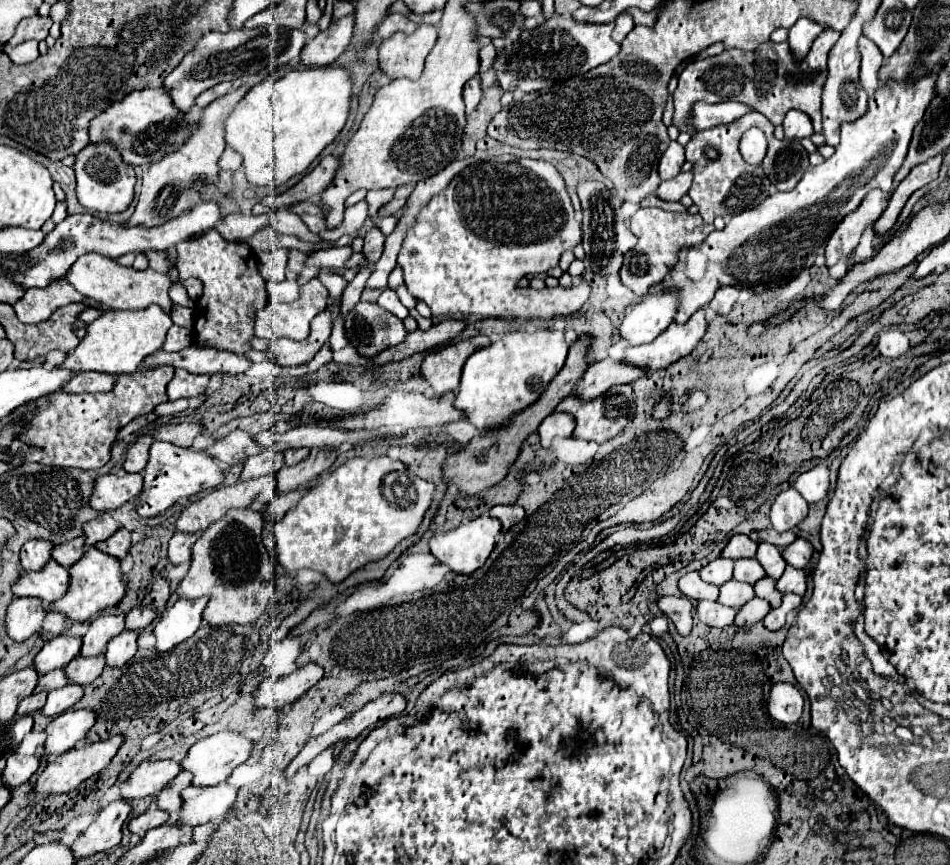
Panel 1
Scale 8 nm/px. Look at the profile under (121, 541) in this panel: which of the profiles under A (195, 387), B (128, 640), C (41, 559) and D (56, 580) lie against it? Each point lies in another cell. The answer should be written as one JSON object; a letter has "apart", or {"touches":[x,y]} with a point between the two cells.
{"A":"apart","B":"apart","C":"apart","D":"apart"}

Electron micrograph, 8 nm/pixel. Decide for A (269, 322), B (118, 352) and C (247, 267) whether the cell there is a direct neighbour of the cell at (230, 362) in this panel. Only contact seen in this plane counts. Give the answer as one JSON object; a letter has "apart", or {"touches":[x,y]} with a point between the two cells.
{"A":"apart","B":{"touches":[148,356]},"C":{"touches":[218,348]}}

